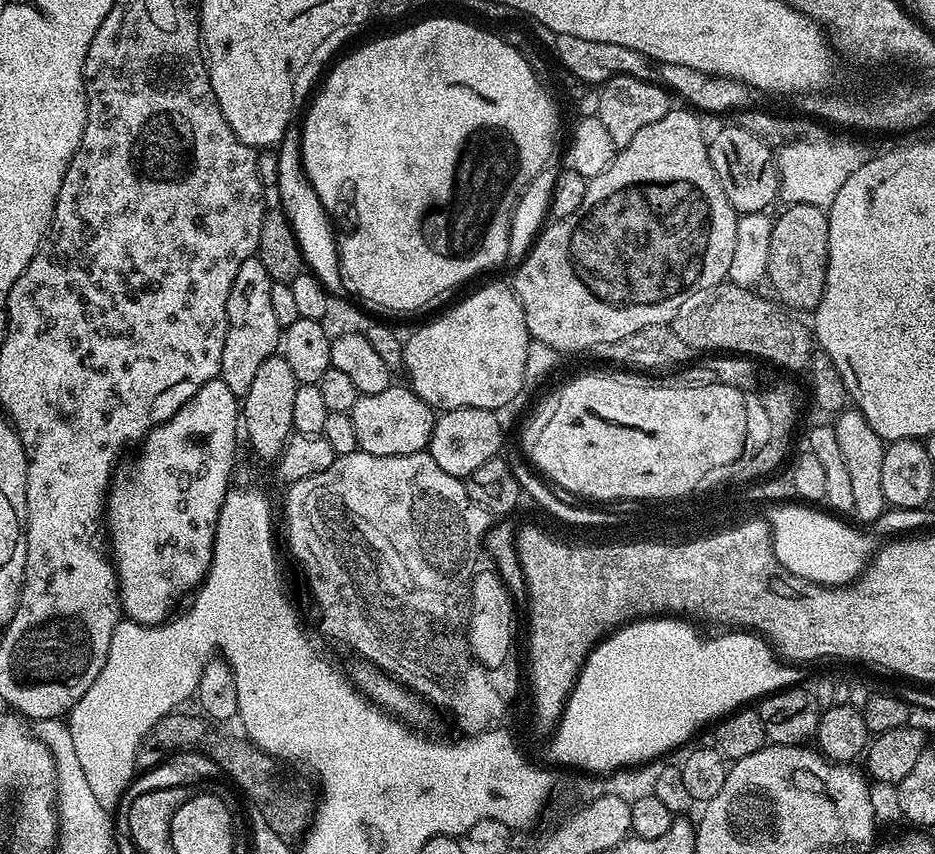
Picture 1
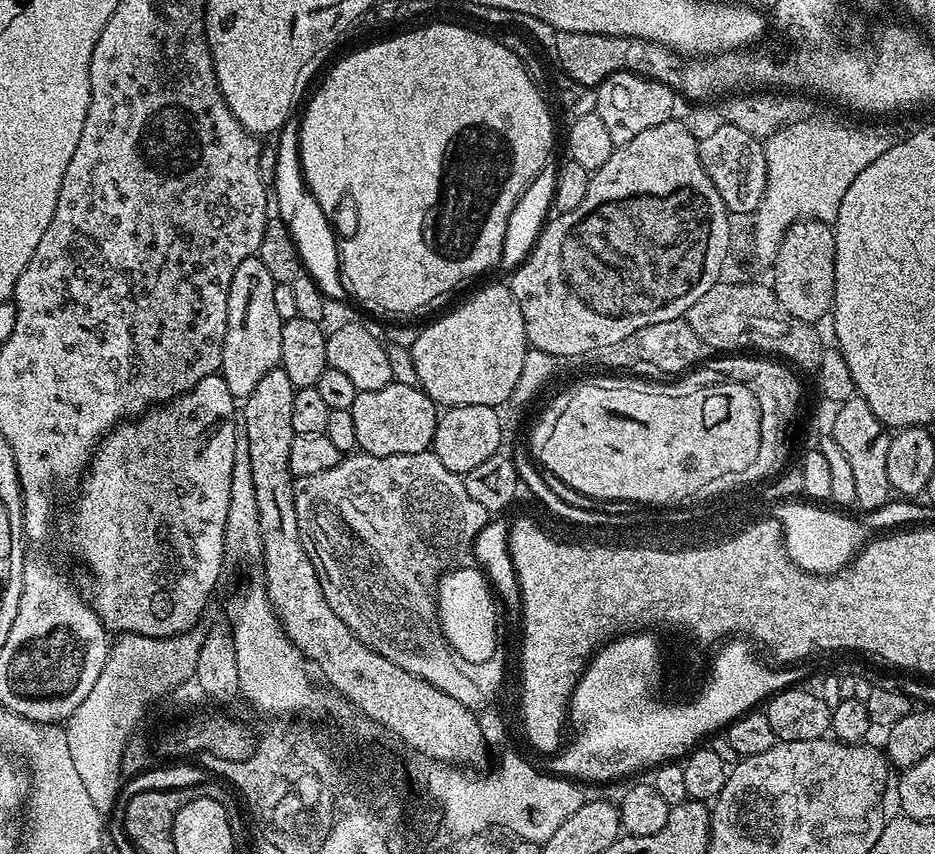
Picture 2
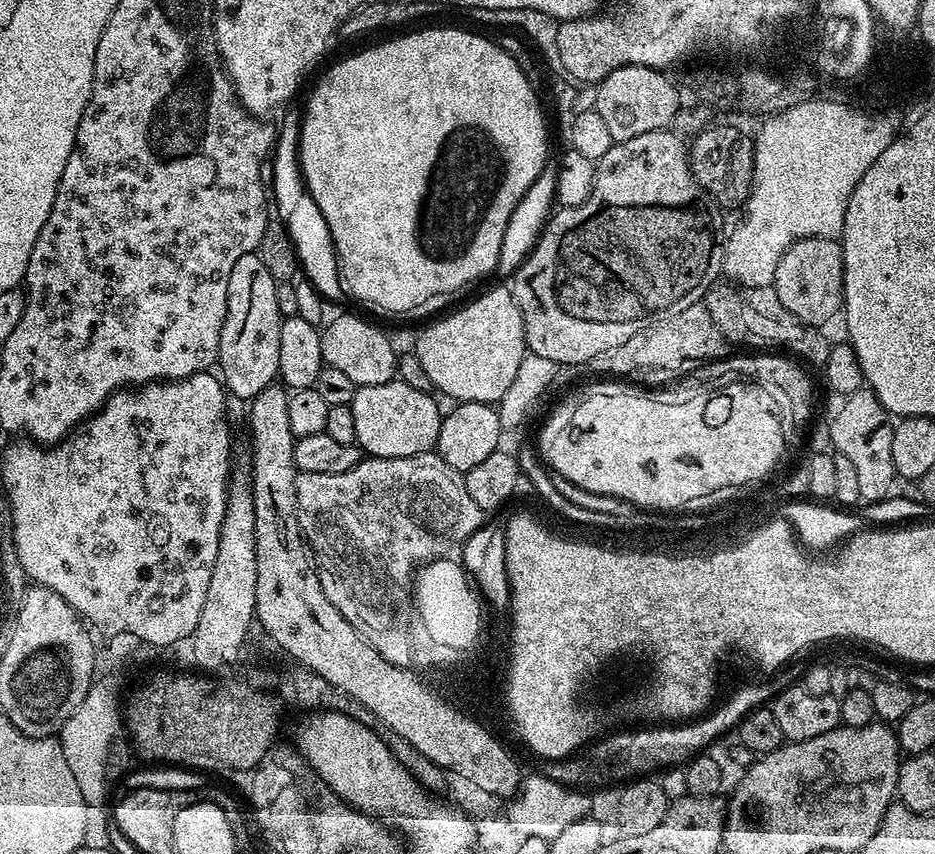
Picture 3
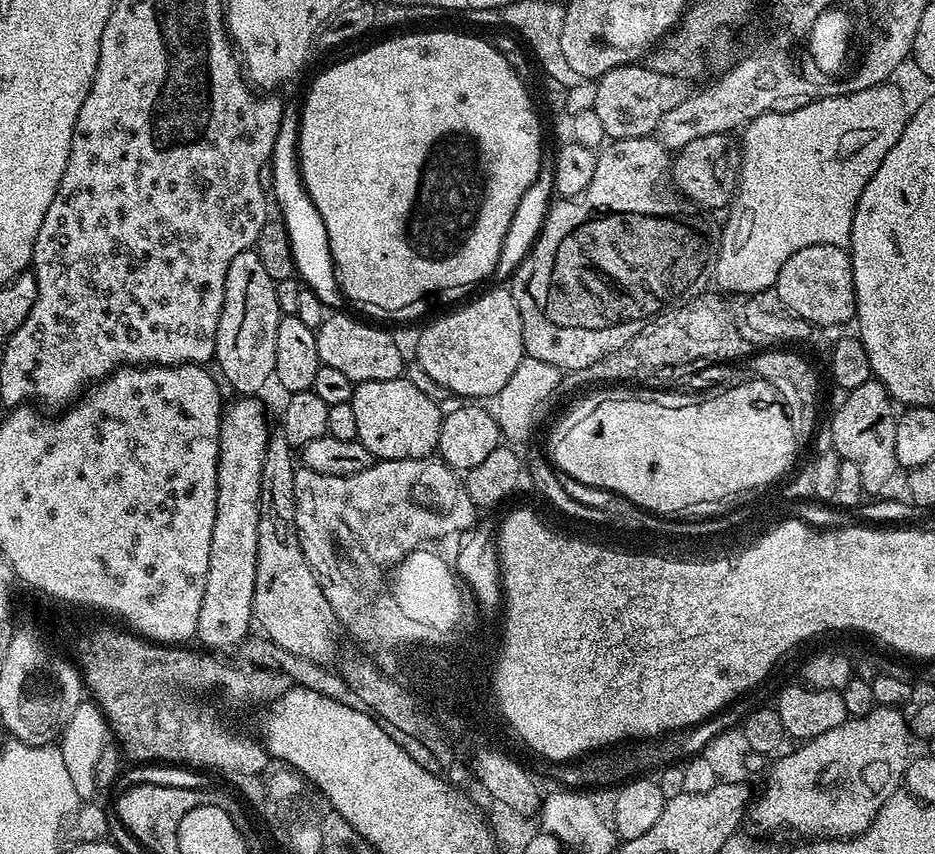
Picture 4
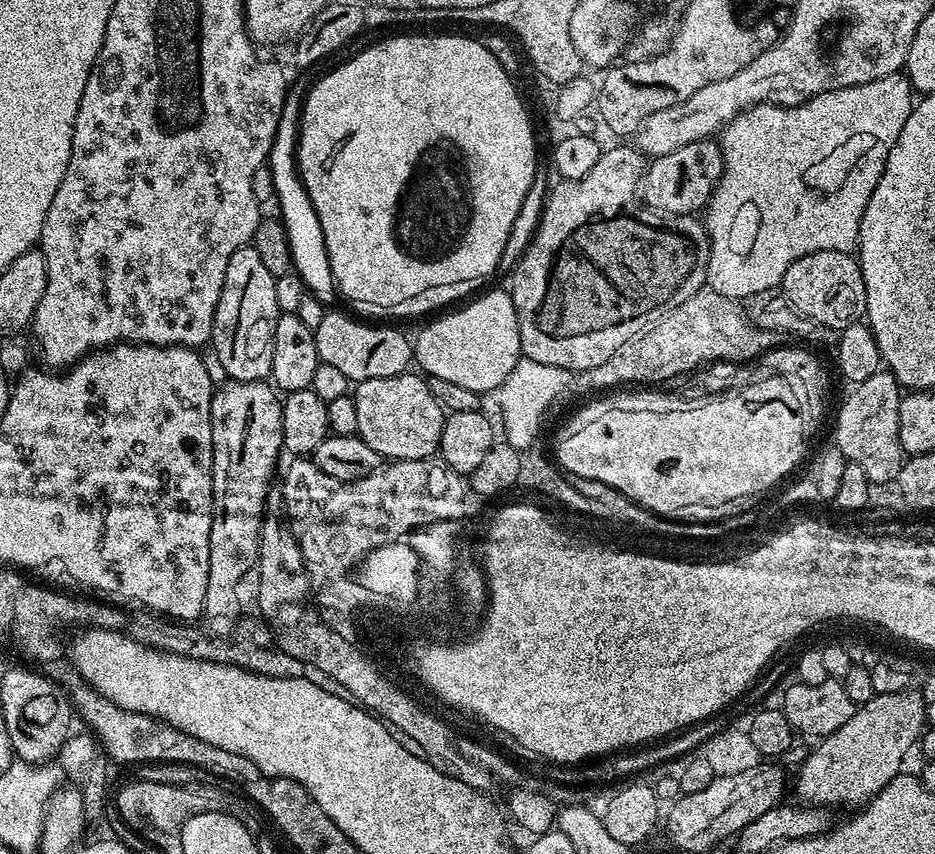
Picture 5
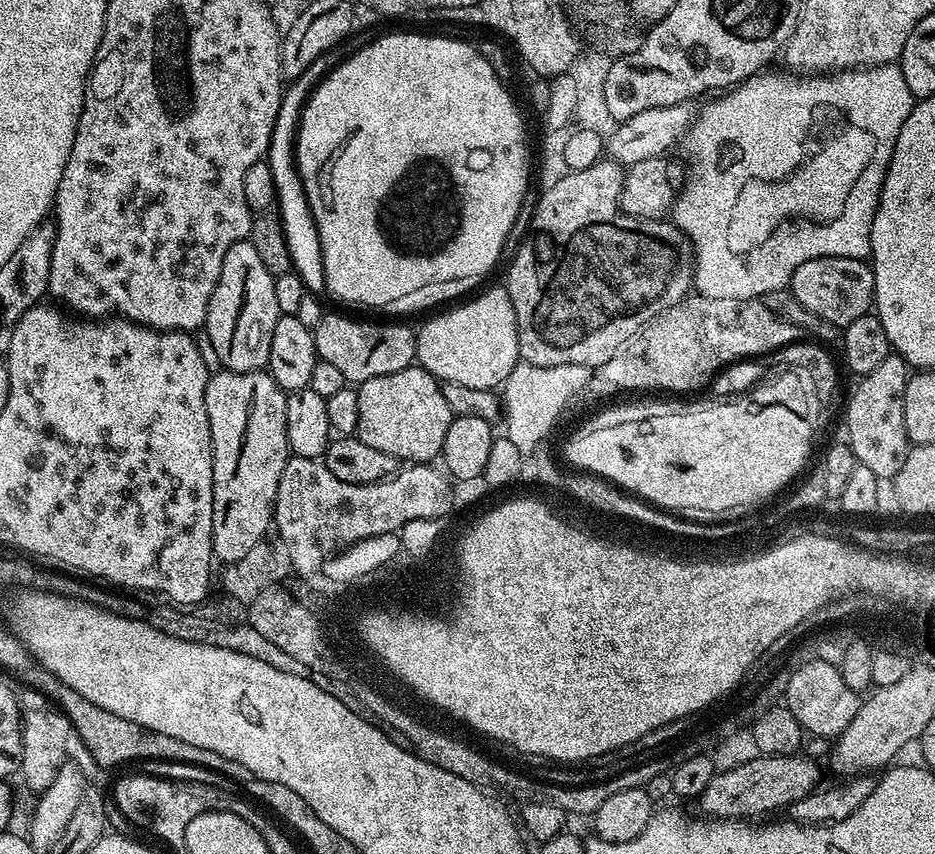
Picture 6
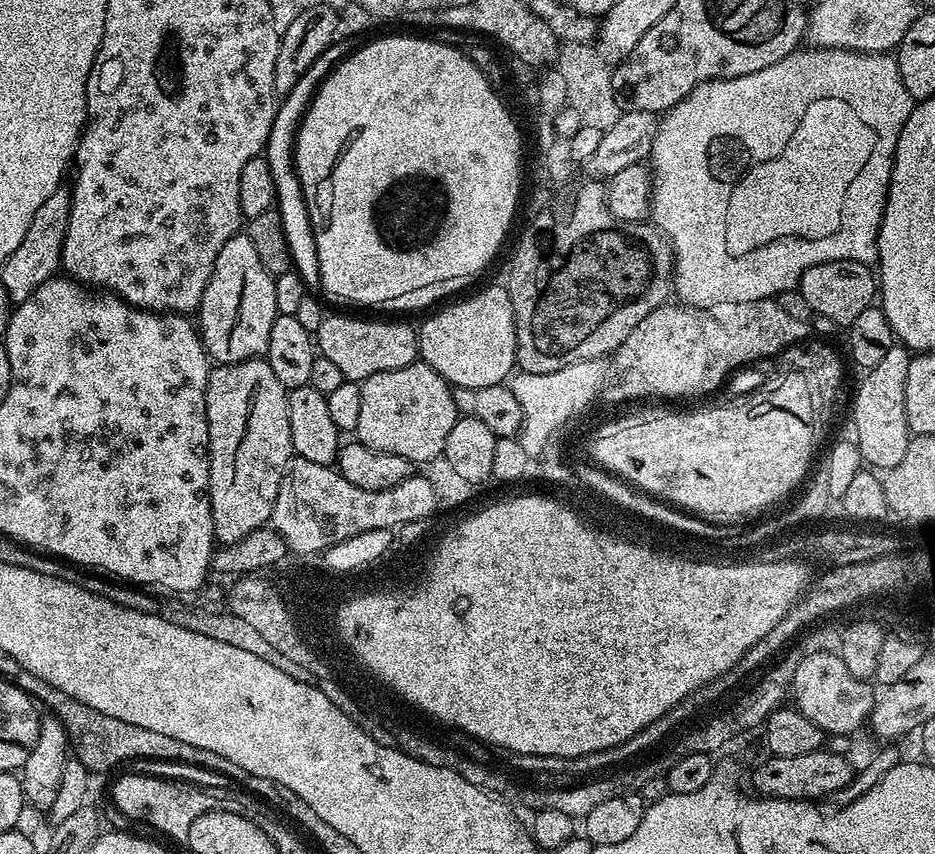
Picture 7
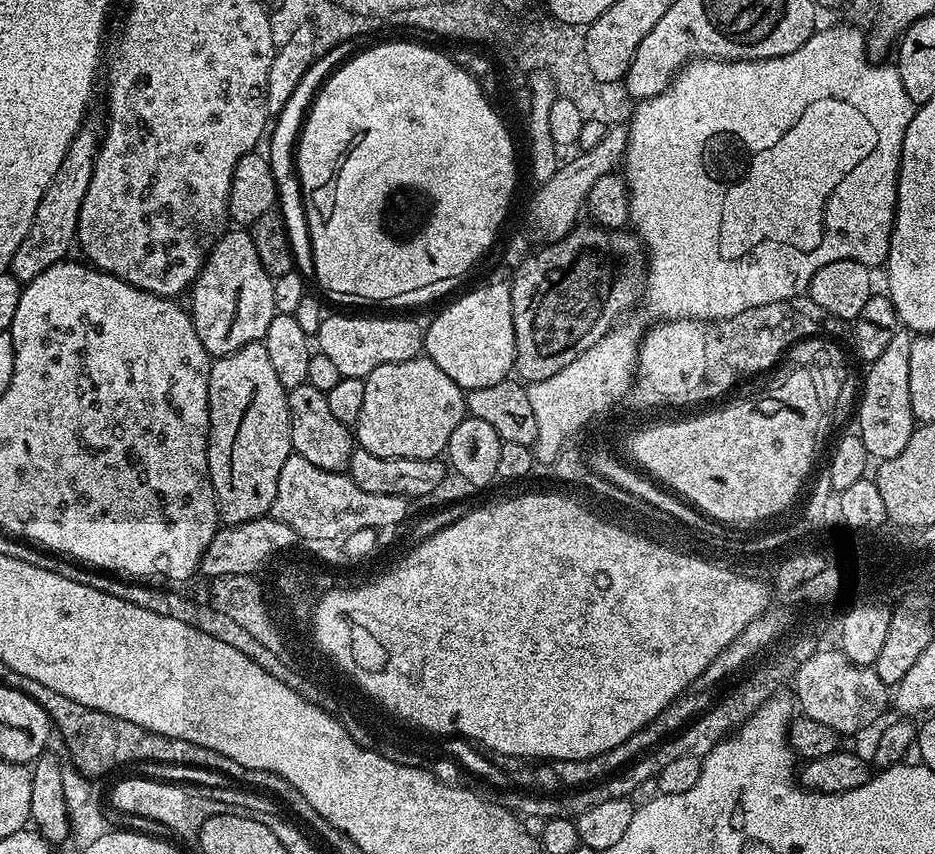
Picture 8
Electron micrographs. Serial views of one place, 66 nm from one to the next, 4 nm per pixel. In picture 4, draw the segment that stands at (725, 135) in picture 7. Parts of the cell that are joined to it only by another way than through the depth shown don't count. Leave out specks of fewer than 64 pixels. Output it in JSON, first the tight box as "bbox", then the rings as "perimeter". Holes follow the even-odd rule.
{"bbox":[714,82,910,294],"perimeter":[[[889,82],[870,86],[866,90],[851,92],[845,96],[820,96],[793,112],[767,112],[748,121],[742,132],[744,140],[742,139],[740,183],[736,186],[736,194],[726,212],[728,217],[724,220],[724,232],[722,228],[719,233],[720,249],[714,277],[717,289],[725,288],[725,290],[720,290],[725,293],[732,292],[731,294],[767,292],[775,285],[778,270],[782,270],[782,262],[786,262],[786,258],[790,258],[790,254],[798,254],[798,250],[802,250],[806,246],[818,246],[819,244],[829,244],[842,249],[847,249],[851,245],[852,223],[858,198],[862,198],[862,190],[866,190],[866,182],[870,182],[870,178],[874,178],[874,170],[878,170],[878,166],[882,166],[882,158],[886,158],[886,154],[890,154],[890,146],[894,146],[894,142],[898,142],[910,115],[910,108],[904,105],[903,94],[894,85],[895,83]]]}

